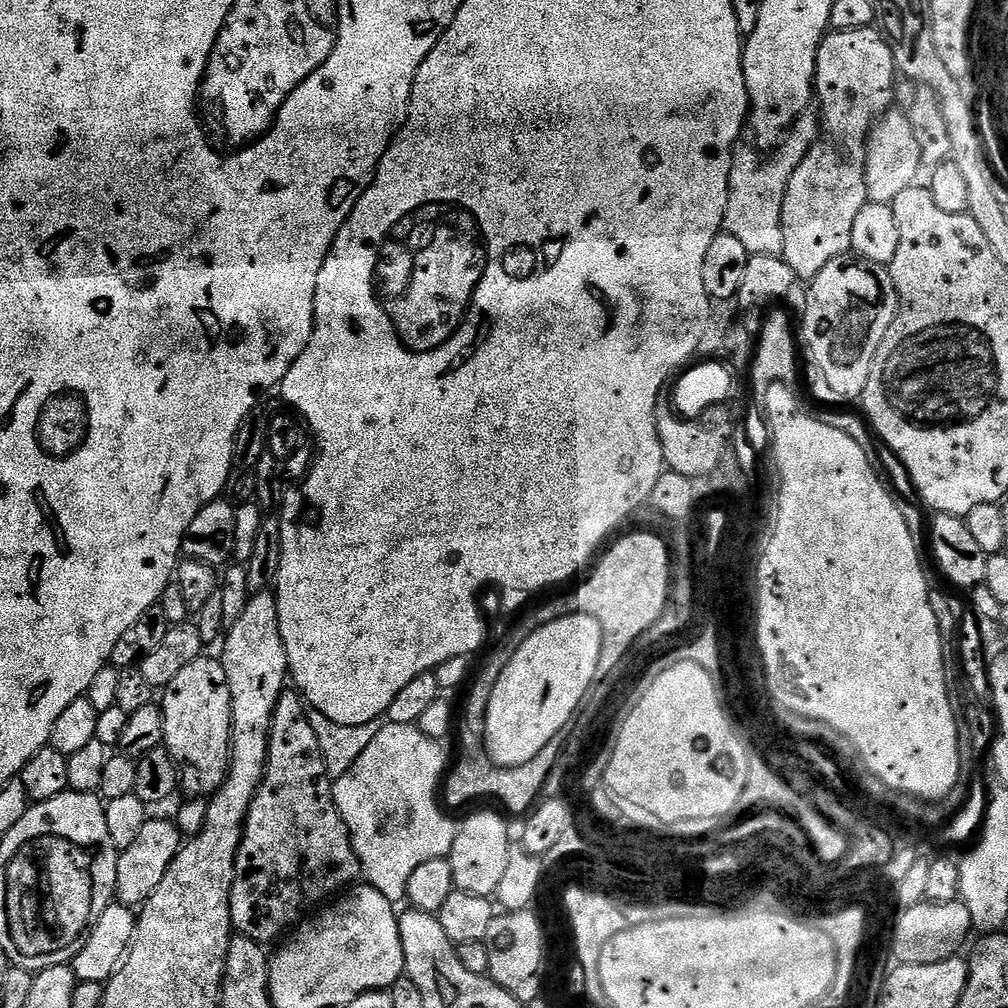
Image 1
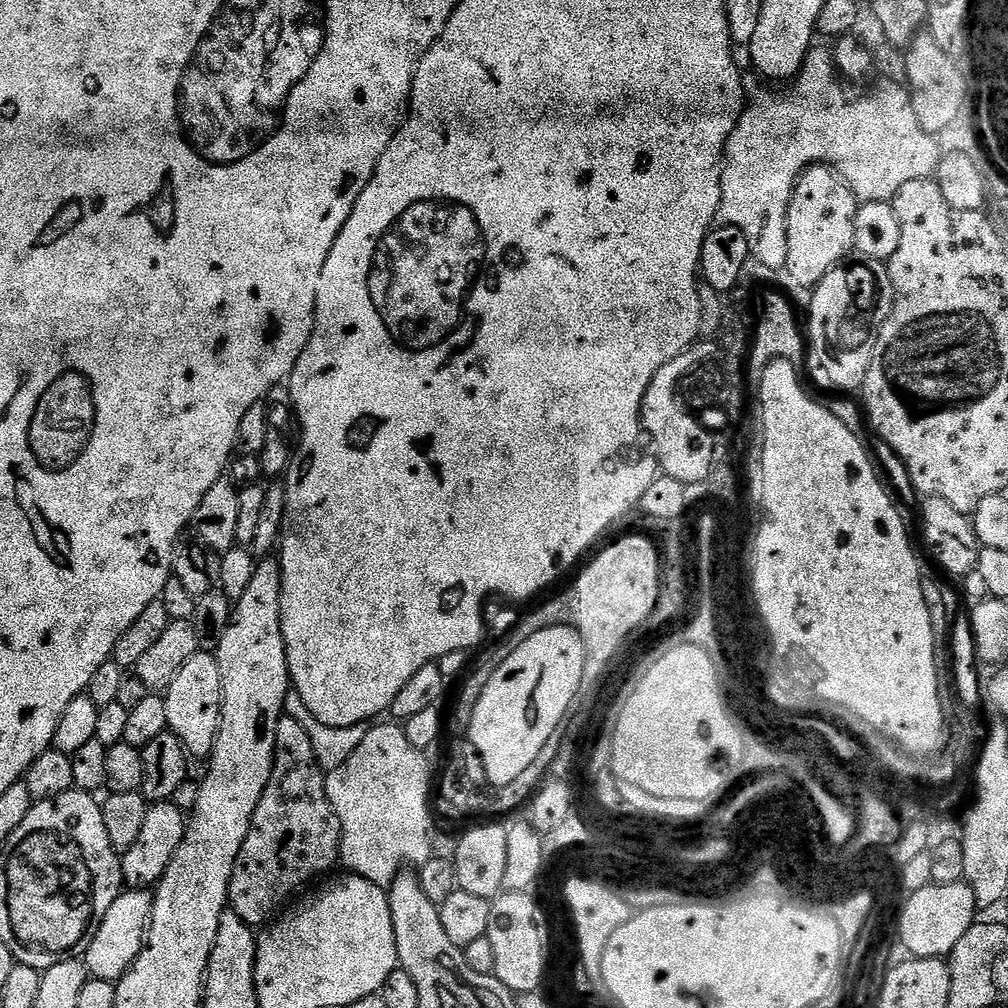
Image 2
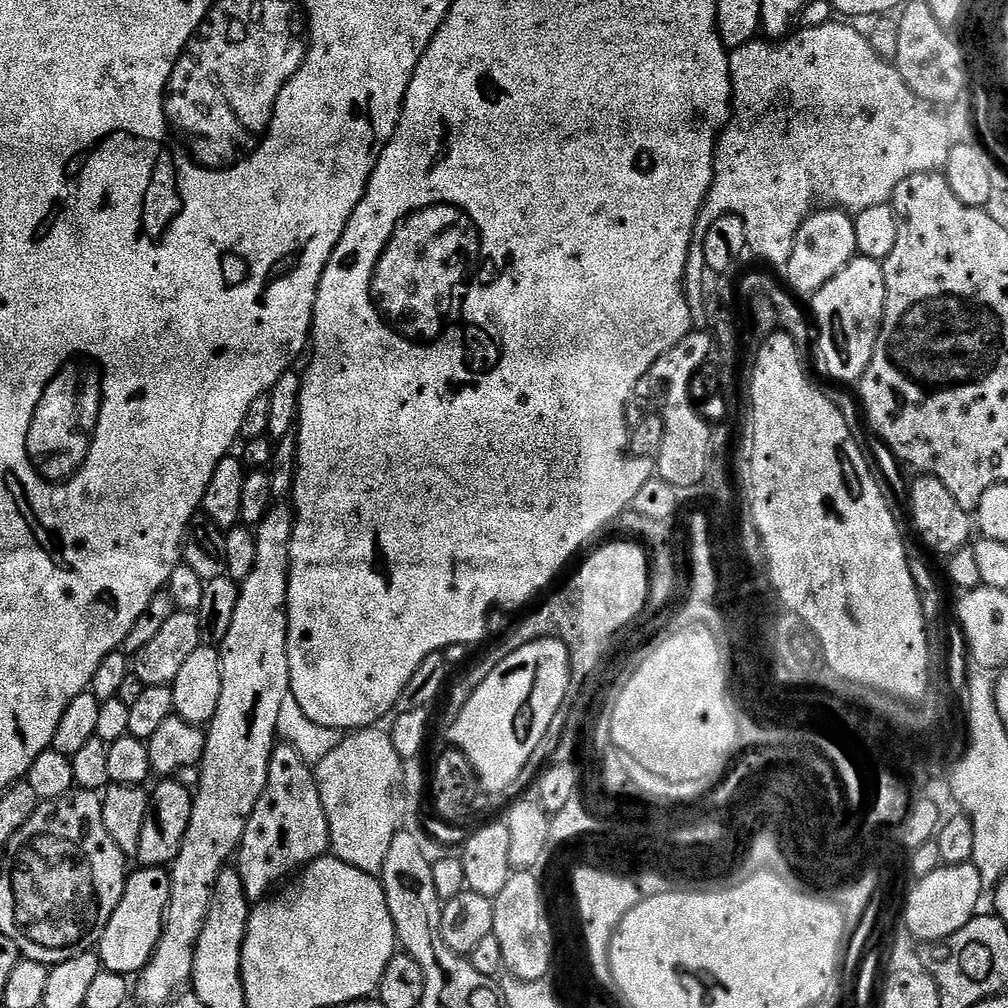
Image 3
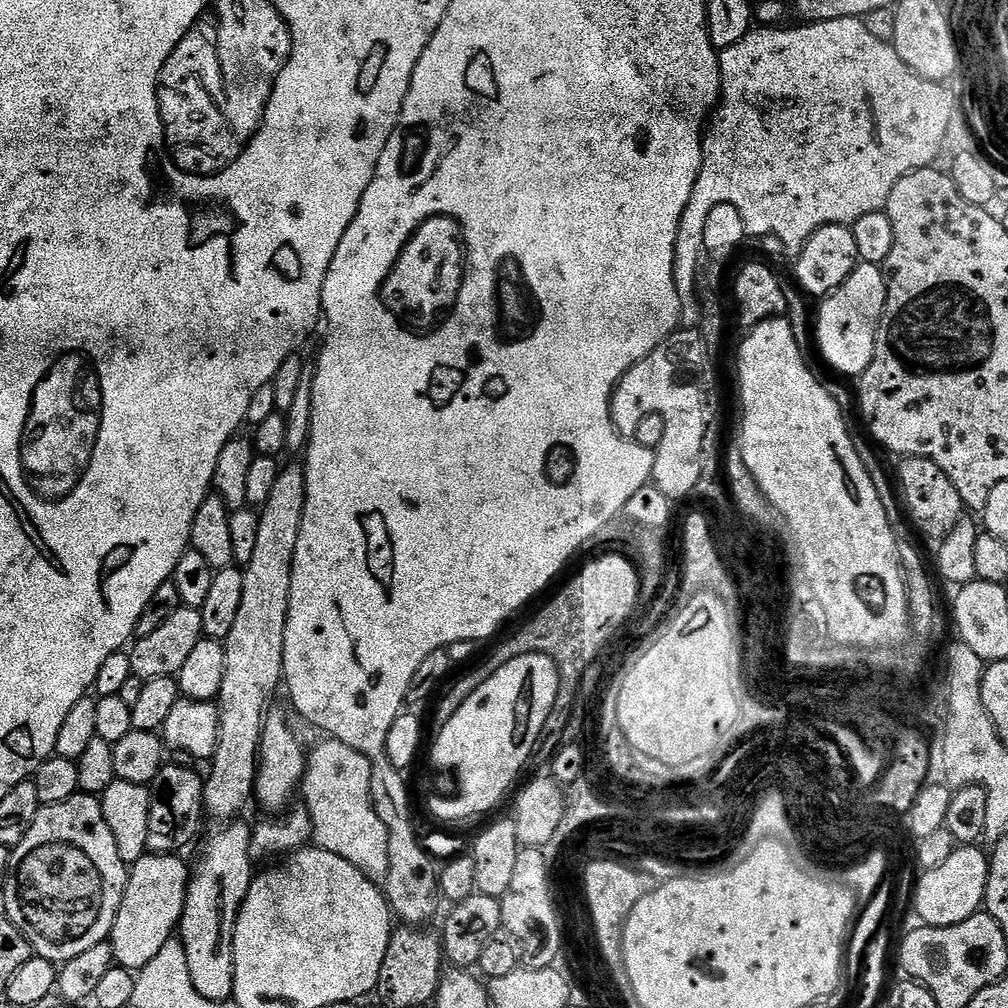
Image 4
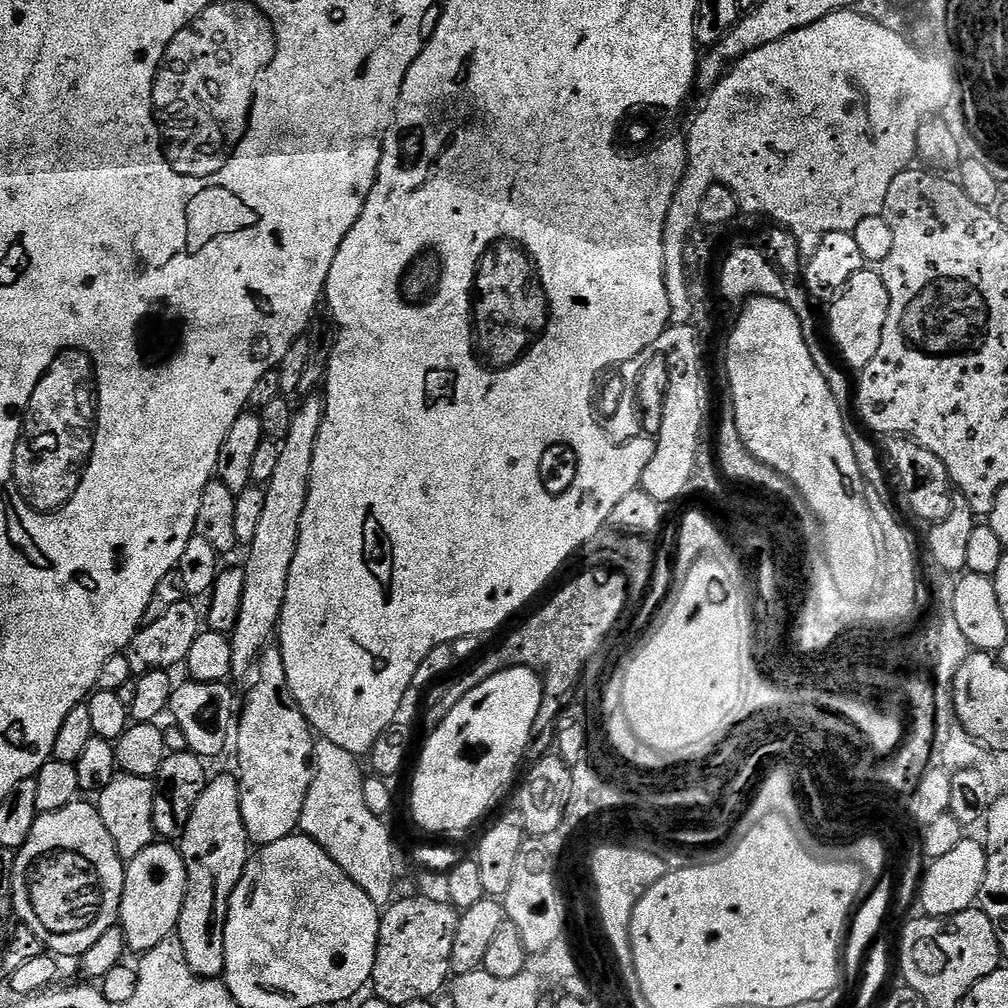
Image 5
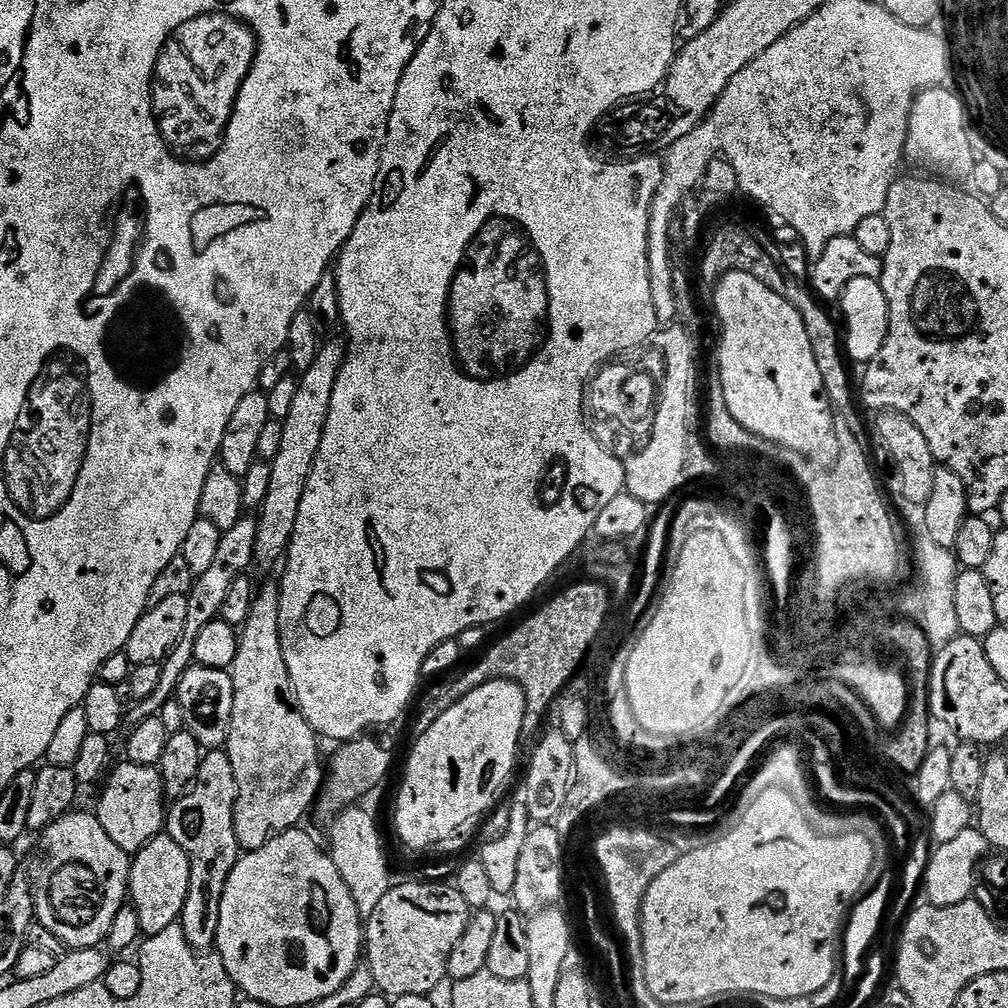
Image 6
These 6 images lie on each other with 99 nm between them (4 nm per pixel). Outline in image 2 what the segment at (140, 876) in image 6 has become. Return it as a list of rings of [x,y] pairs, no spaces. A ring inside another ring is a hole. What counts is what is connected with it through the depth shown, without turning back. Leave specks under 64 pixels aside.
[[[142,888],[124,890],[114,902],[114,906],[106,910],[106,918],[102,918],[102,926],[98,926],[98,934],[94,934],[90,946],[82,957],[91,979],[115,982],[122,979],[126,970],[130,970],[130,966],[144,949],[148,923],[152,921],[153,899],[153,893]]]

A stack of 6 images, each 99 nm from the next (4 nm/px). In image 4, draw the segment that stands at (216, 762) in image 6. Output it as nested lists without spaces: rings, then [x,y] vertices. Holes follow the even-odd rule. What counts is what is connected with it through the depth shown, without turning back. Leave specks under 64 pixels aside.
[[[228,822],[208,836],[200,848],[200,857],[190,868],[188,893],[182,910],[178,938],[186,950],[186,966],[190,966],[190,982],[202,998],[233,999],[234,990],[234,926],[238,910],[252,885],[254,861],[250,854],[252,828],[241,822]]]

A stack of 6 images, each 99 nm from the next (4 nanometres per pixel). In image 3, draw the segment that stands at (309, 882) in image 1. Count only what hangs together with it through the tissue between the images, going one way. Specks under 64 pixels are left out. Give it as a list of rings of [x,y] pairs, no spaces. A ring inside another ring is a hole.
[[[285,742],[277,743],[270,754],[266,786],[246,822],[242,842],[234,857],[234,867],[238,878],[242,880],[242,890],[246,898],[250,902],[265,899],[285,878],[291,877],[297,870],[312,864],[320,856],[329,855],[329,852],[330,826],[326,822],[326,810],[322,806],[322,794],[318,790],[313,765],[304,761],[294,746]]]

